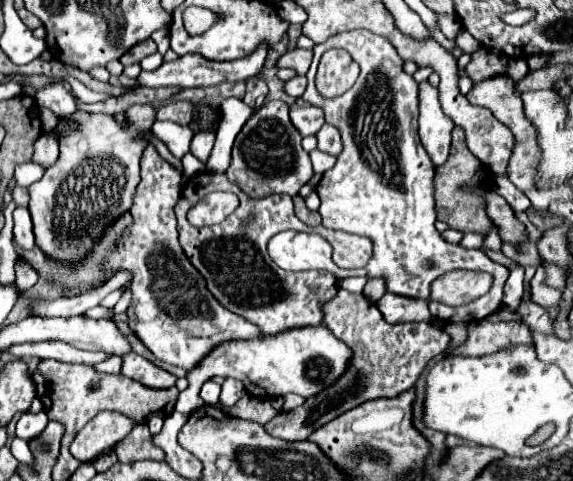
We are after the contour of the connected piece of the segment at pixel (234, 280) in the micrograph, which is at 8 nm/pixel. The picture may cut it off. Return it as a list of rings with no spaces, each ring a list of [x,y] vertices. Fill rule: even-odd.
[[[203,171],[193,179],[189,179],[189,183],[181,189],[181,197],[175,205],[175,213],[179,221],[177,229],[179,229],[181,247],[189,257],[191,265],[205,277],[207,289],[221,305],[255,323],[259,329],[263,329],[265,335],[277,335],[287,329],[323,325],[321,305],[325,301],[331,301],[337,295],[335,275],[331,275],[329,271],[299,271],[299,273],[281,271],[267,255],[267,241],[275,233],[285,229],[295,229],[295,231],[309,231],[325,237],[333,247],[333,259],[337,261],[337,265],[363,267],[371,257],[371,241],[367,241],[365,237],[327,229],[323,225],[309,227],[297,219],[293,211],[293,199],[289,195],[269,195],[263,199],[251,199],[237,185],[233,185],[225,175],[211,175]],[[213,191],[235,193],[241,205],[223,223],[217,223],[211,227],[193,227],[187,221],[187,211]],[[249,215],[255,215],[253,223],[247,229],[241,229],[241,221]]]

